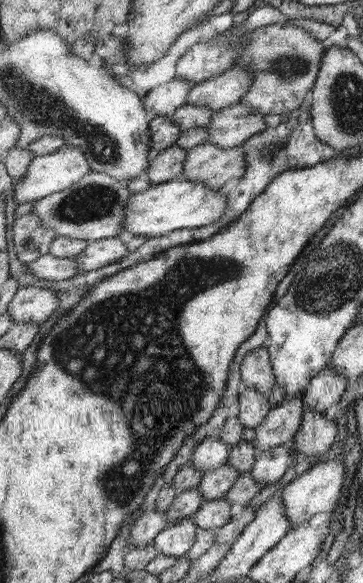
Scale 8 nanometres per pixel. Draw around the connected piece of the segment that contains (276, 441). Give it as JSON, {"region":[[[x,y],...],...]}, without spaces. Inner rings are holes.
{"region":[[[303,393],[294,399],[283,400],[269,411],[260,426],[254,428],[253,446],[257,450],[268,451],[273,447],[291,444],[303,413]]]}

